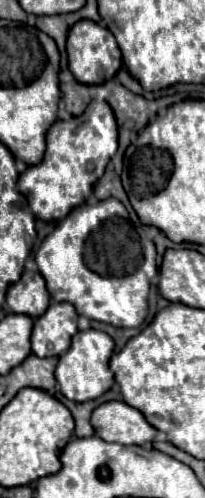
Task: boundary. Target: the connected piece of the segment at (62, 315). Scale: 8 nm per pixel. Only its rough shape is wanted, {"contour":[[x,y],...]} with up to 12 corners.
{"contour":[[51,302],[35,318],[33,352],[59,356],[77,332],[77,310]]}

